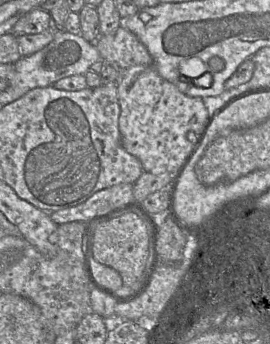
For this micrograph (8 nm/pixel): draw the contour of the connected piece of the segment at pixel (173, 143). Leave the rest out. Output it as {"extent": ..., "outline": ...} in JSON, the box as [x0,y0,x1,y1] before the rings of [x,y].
{"extent":[117,65,214,174],"outline":[[[135,65],[122,71],[117,89],[121,109],[119,131],[125,150],[141,161],[145,172],[179,174],[196,151],[193,149],[194,145],[199,135],[206,129],[214,102],[185,95],[173,83],[162,78],[153,66]]]}

